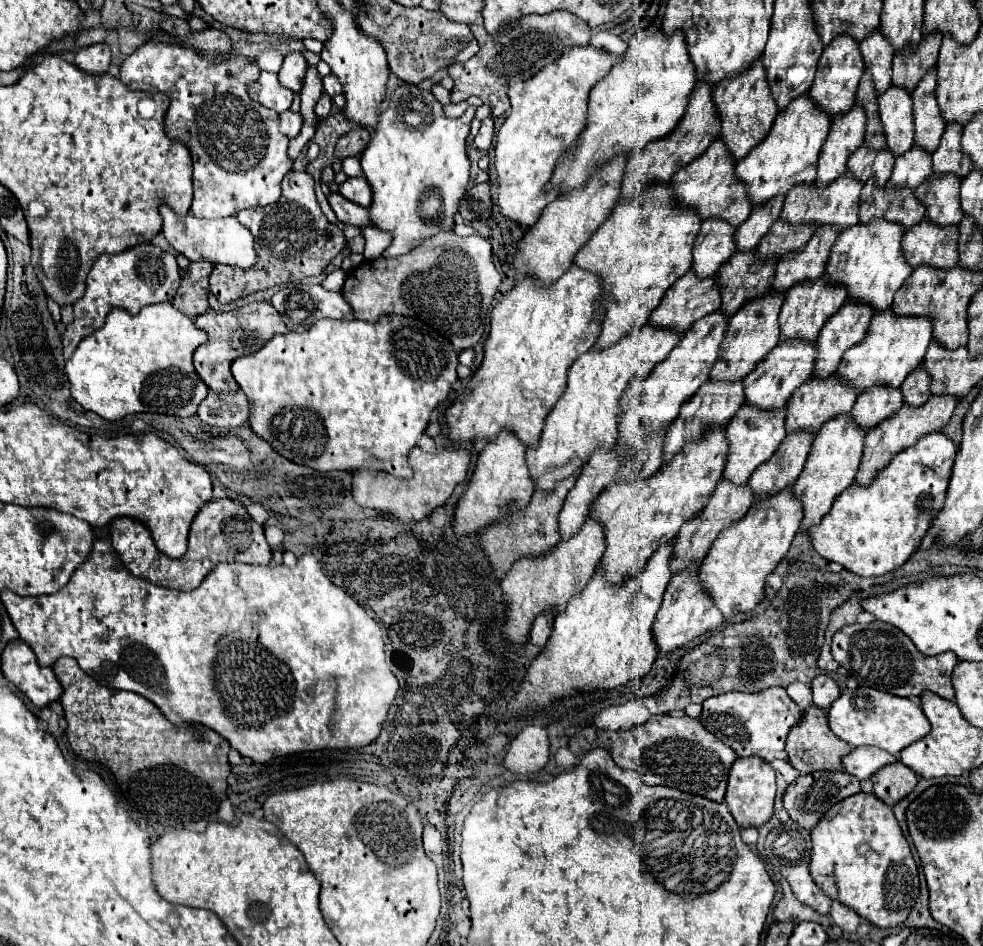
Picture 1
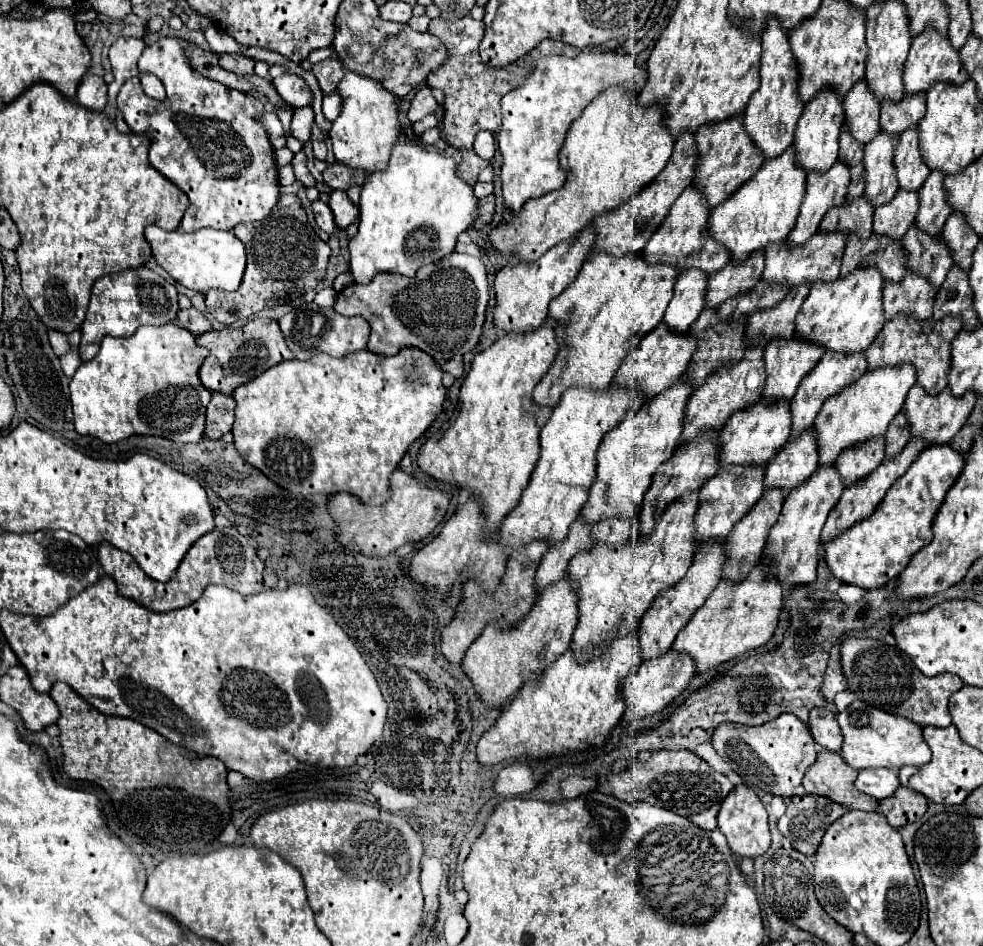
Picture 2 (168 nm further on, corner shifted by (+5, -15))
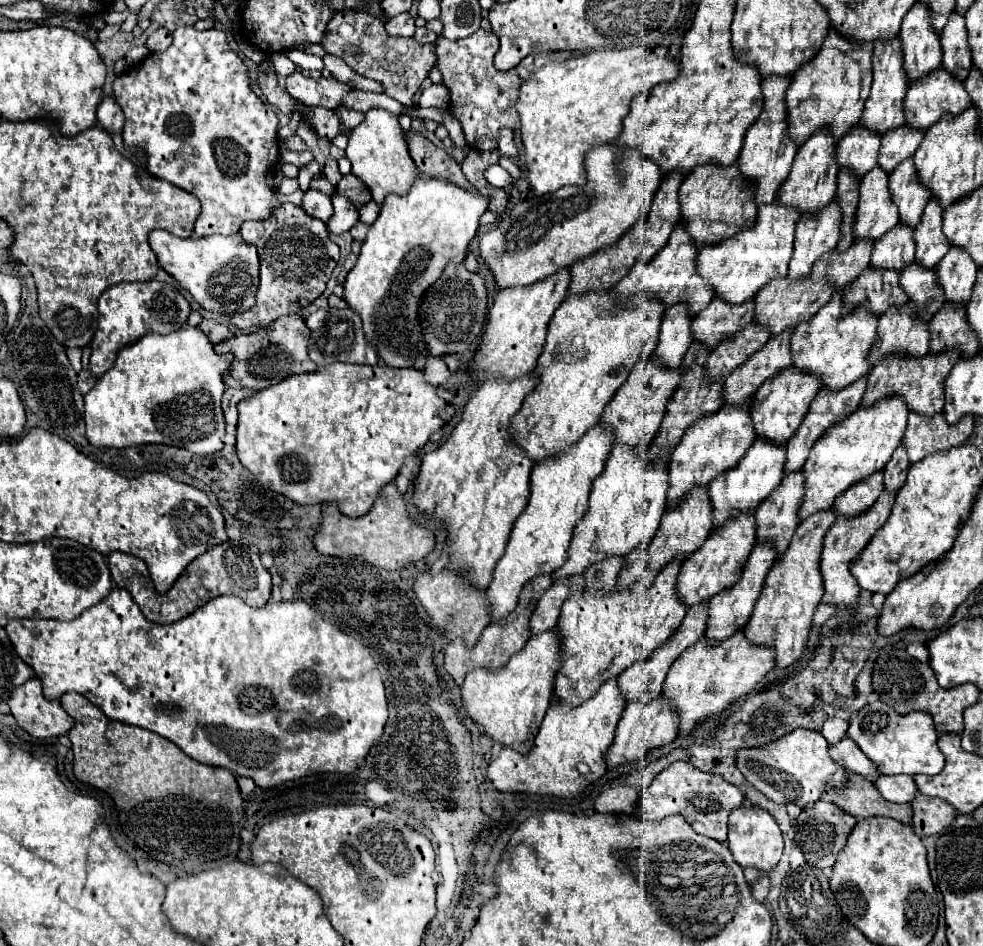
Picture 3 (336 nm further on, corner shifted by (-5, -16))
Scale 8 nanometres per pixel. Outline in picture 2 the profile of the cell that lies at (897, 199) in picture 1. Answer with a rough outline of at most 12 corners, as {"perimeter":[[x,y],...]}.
{"perimeter":[[850,235],[842,271],[878,263],[884,279],[906,275],[900,239]]}

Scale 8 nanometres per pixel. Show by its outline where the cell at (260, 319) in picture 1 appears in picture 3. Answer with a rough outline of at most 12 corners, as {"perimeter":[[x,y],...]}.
{"perimeter":[[298,314],[216,344],[224,382],[264,390],[316,372]]}

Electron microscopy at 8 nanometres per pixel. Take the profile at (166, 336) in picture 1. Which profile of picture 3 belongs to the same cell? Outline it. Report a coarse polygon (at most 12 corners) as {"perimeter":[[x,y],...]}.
{"perimeter":[[200,328],[146,334],[84,396],[98,448],[220,450]]}

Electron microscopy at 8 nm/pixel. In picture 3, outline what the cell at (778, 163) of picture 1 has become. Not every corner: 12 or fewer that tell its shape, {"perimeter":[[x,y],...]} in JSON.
{"perimeter":[[772,200],[752,230],[702,248],[696,270],[726,304],[784,276],[798,218]]}

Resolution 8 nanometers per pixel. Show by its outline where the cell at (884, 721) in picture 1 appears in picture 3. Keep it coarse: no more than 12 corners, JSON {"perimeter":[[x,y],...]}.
{"perimeter":[[866,704],[848,736],[882,774],[940,774],[928,712]]}

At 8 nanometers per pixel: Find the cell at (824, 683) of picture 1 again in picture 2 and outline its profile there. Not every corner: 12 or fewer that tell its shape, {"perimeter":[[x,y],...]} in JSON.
{"perimeter":[[814,707],[808,727],[818,745],[840,751],[842,735],[830,709]]}

